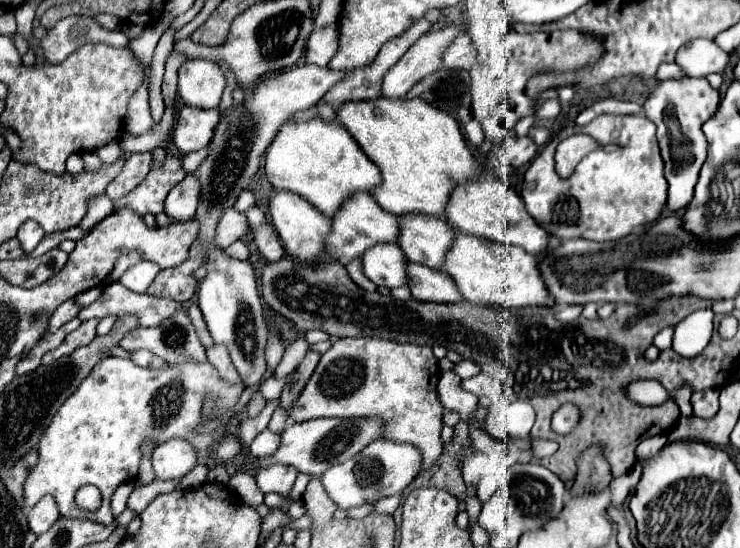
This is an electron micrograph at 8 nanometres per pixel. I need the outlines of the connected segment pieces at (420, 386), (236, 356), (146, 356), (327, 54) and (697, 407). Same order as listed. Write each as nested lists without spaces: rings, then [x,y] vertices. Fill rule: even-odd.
[[[374,337],[338,339],[322,355],[314,375],[290,409],[290,417],[294,421],[318,417],[382,417],[396,429],[386,431],[386,439],[416,445],[424,457],[422,467],[430,467],[442,453],[442,405],[436,385],[438,359],[434,361],[432,347],[428,345],[402,345]]]
[[[222,249],[206,251],[206,277],[198,285],[198,305],[202,309],[208,331],[216,343],[224,343],[230,351],[230,359],[240,373],[246,387],[254,387],[262,381],[266,371],[264,347],[268,327],[264,321],[262,299],[256,285],[256,273],[252,263],[236,261]]]
[[[138,349],[138,351],[132,351],[130,353],[130,359],[136,363],[136,365],[140,365],[140,367],[162,367],[162,365],[166,365],[160,357],[156,357],[154,353],[150,353],[150,351],[146,351],[146,349]]]
[[[338,23],[326,29],[314,29],[306,43],[306,63],[326,67],[338,49]]]
[[[706,389],[692,395],[692,407],[698,417],[712,419],[718,413],[718,389]]]

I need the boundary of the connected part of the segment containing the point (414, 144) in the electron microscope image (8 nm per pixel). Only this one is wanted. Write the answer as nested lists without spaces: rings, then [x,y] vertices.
[[[390,97],[348,101],[348,105],[340,105],[336,119],[350,131],[368,159],[378,165],[382,181],[380,187],[370,191],[370,195],[376,197],[376,203],[392,215],[442,215],[450,197],[448,193],[452,193],[458,183],[472,179],[478,169],[476,159],[462,139],[456,119],[426,101],[420,101],[420,97],[402,97],[396,101]]]

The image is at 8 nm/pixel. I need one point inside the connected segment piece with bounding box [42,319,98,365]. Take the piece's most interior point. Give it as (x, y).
(86, 332)

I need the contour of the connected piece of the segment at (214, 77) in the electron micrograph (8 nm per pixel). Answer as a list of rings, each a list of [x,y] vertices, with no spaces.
[[[186,59],[178,73],[178,93],[186,105],[216,109],[226,87],[226,79],[208,59]]]

